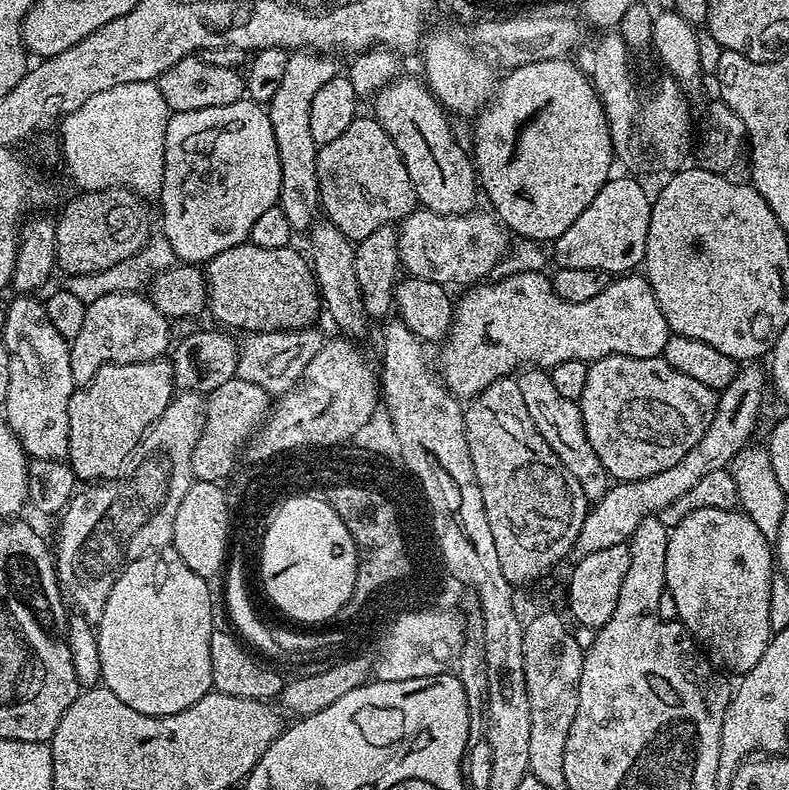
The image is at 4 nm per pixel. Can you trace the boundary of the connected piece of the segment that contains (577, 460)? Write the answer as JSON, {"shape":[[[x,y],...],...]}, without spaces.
{"shape":[[[528,366],[519,373],[522,402],[526,402],[526,411],[534,418],[534,426],[546,438],[550,450],[562,458],[566,470],[578,478],[582,490],[589,502],[600,500],[607,494],[610,477],[602,462],[598,462],[598,454],[594,454],[594,446],[590,446],[590,438],[586,436],[586,426],[582,422],[580,405],[570,398],[562,398],[554,386],[551,375],[545,369]]]}

